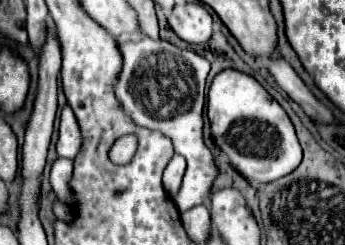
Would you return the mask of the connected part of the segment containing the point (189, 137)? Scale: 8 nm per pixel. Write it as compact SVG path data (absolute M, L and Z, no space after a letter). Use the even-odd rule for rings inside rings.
M142 38L140 42L118 42L118 50L122 54L122 70L114 82L114 92L122 110L138 126L168 136L174 144L174 152L186 158L188 176L184 176L182 188L174 196L174 204L180 212L202 204L210 196L212 184L218 176L218 166L202 136L202 110L210 62L192 50L152 38Z

